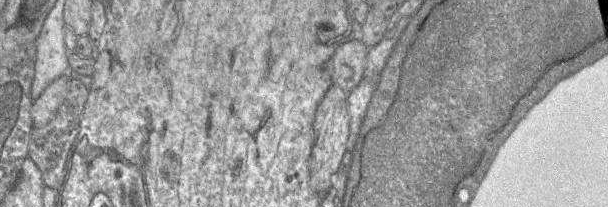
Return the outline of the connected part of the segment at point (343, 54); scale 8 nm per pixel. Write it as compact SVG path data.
M353 38L341 44L330 60L332 85L349 93L364 77L368 47Z

